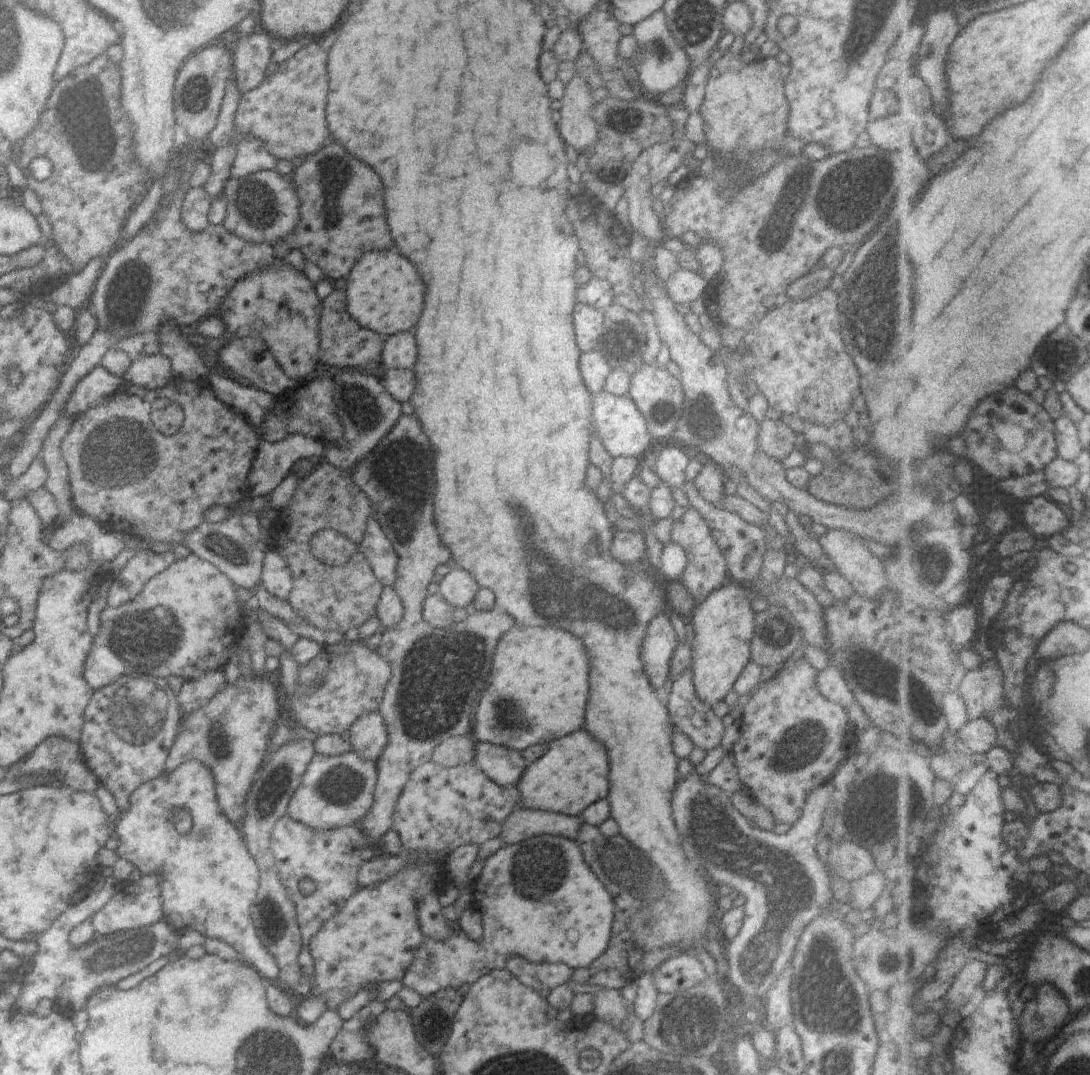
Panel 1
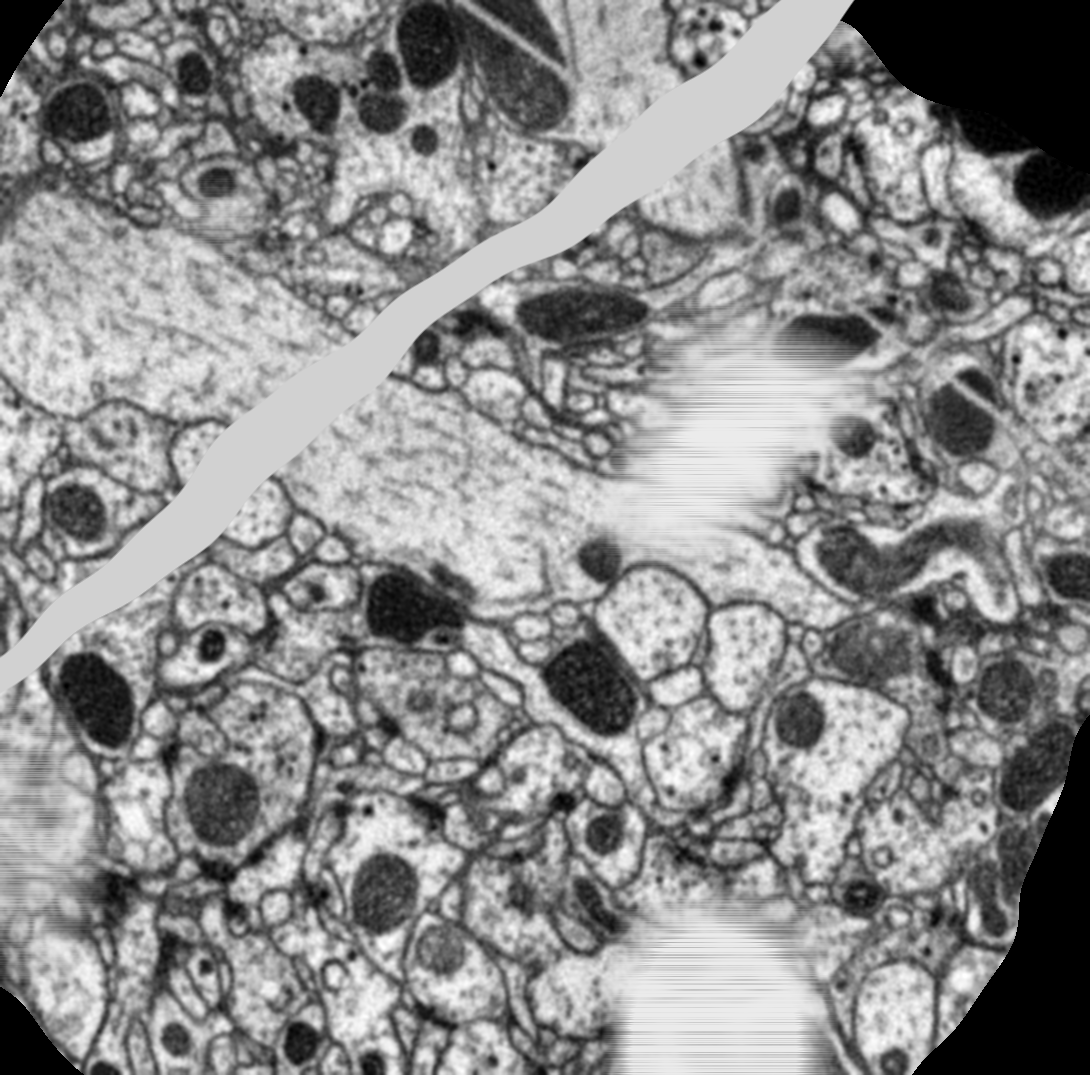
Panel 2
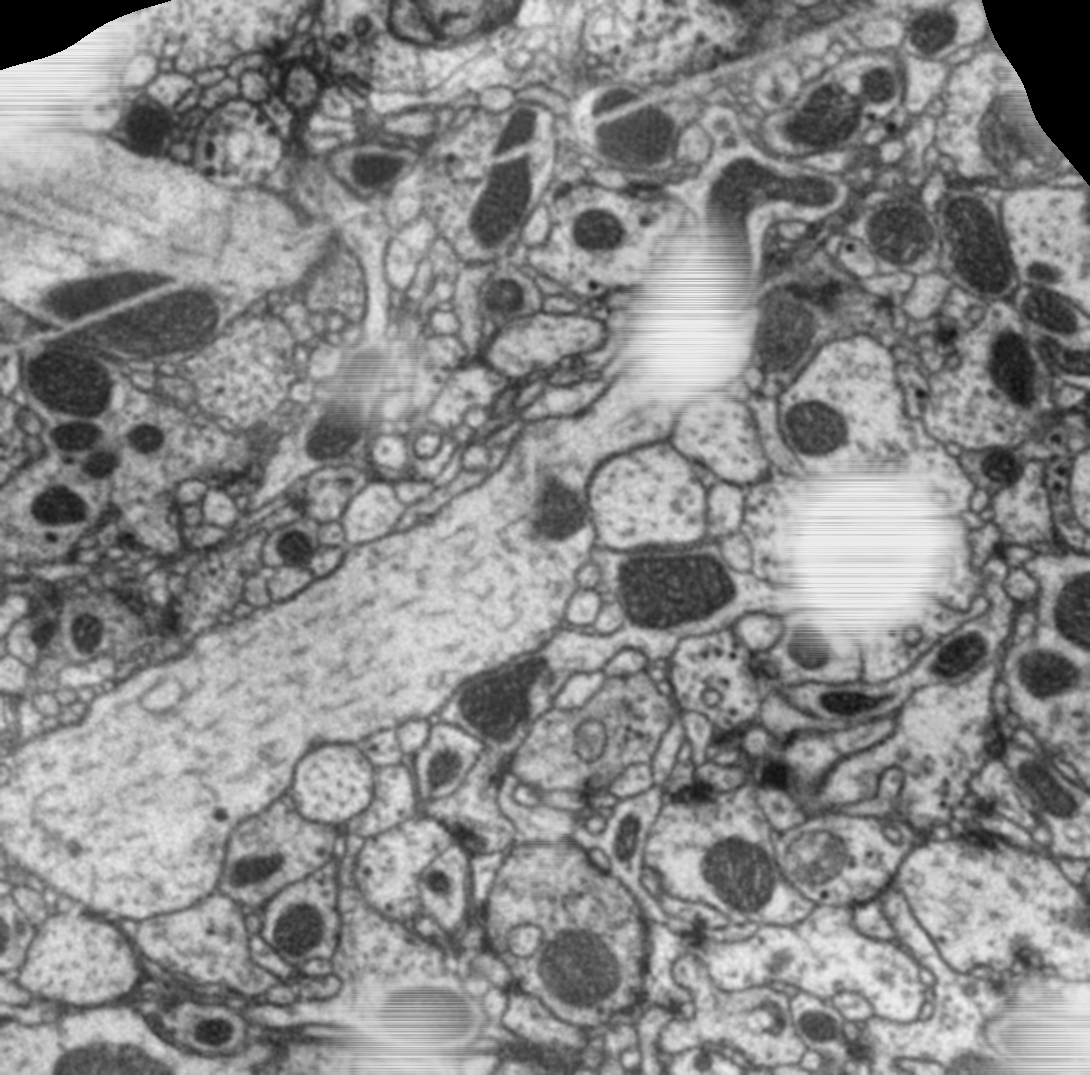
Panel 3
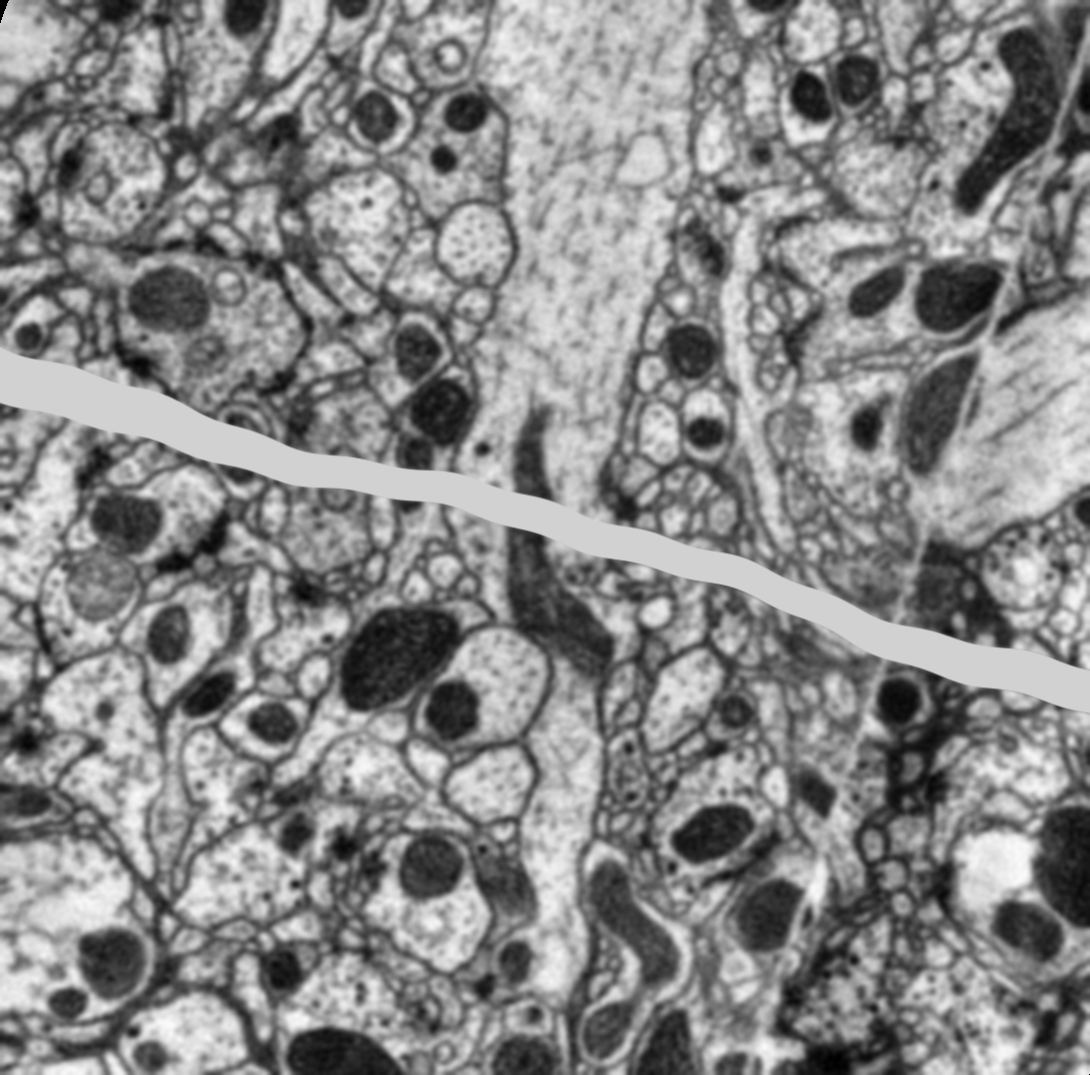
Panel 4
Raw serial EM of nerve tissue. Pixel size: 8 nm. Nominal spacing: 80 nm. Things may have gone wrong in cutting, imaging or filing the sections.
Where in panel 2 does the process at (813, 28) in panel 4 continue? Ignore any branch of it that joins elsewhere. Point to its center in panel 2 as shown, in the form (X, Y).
(138, 99)

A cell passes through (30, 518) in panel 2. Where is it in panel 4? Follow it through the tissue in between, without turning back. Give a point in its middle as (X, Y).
(393, 71)

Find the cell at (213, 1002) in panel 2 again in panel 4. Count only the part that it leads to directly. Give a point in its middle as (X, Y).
(27, 333)

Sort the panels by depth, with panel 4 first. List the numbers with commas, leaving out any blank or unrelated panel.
4, 1, 3, 2

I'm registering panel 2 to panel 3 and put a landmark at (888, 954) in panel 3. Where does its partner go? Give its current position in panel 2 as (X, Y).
(393, 1063)

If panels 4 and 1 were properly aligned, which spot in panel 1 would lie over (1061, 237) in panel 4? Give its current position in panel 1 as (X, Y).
(941, 101)

